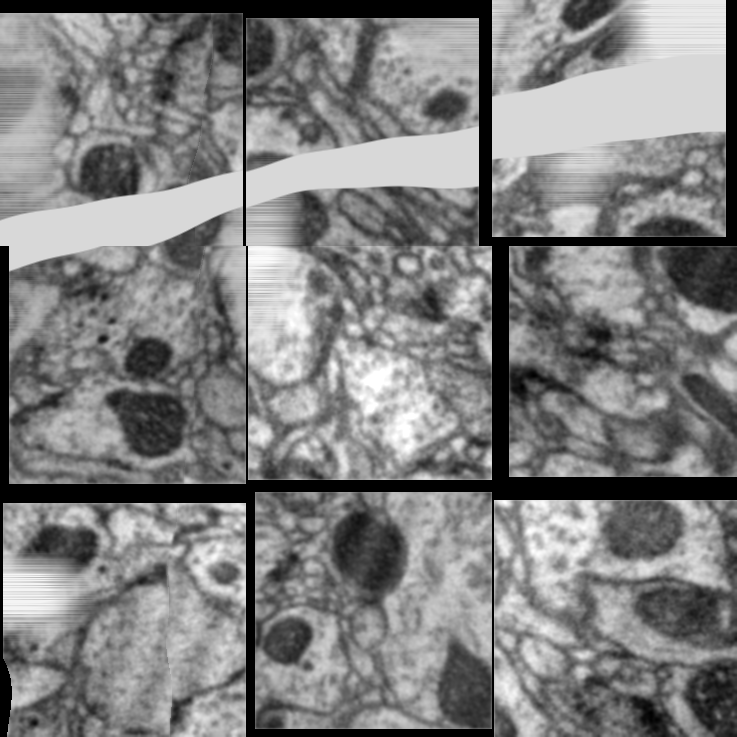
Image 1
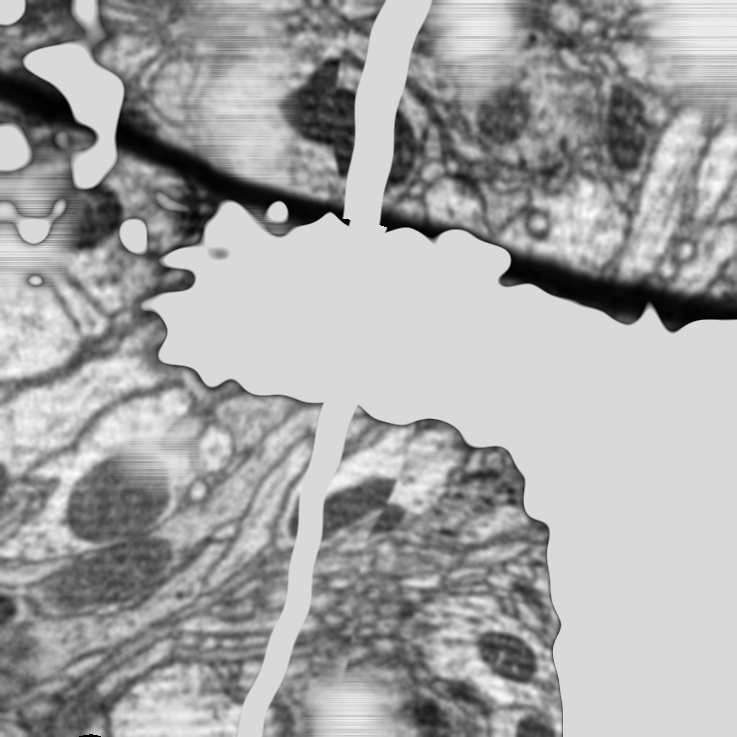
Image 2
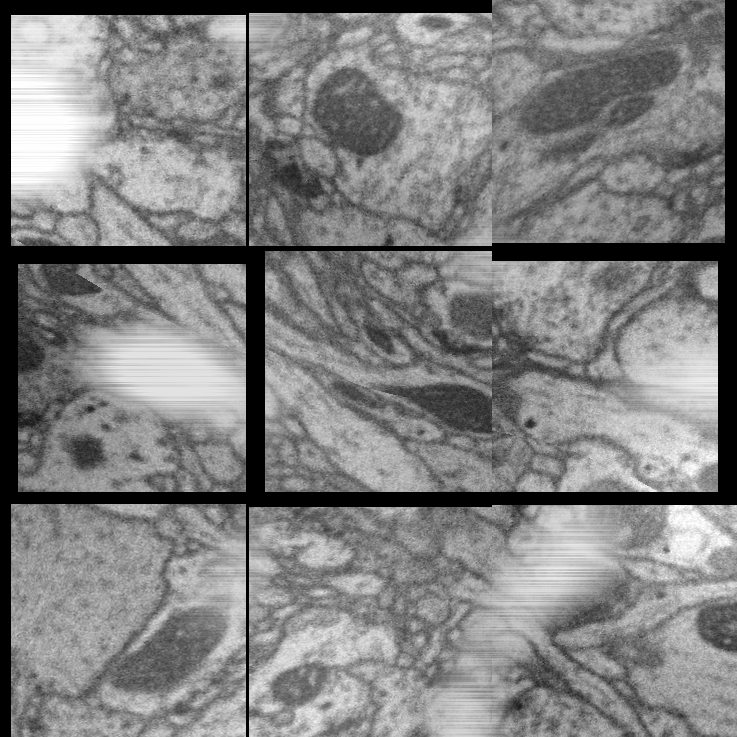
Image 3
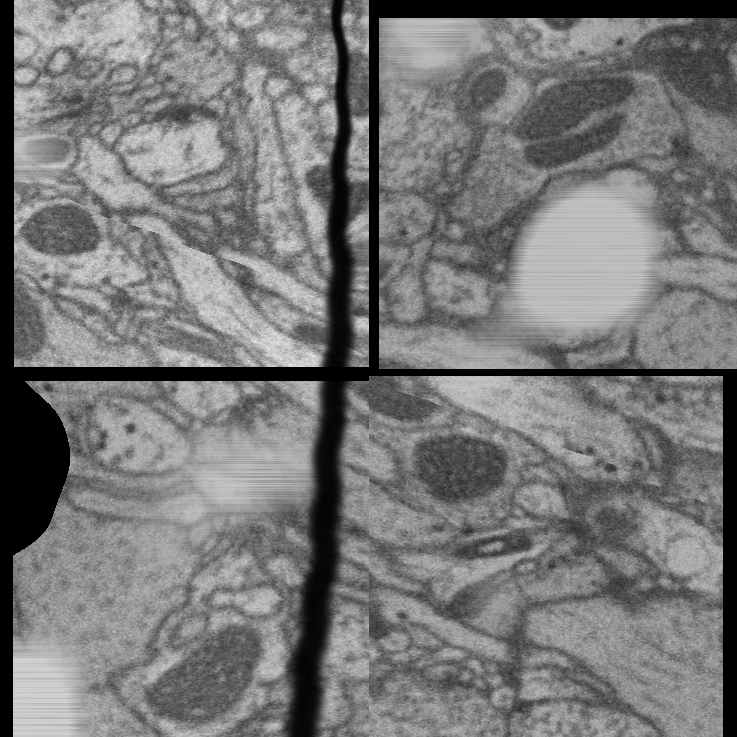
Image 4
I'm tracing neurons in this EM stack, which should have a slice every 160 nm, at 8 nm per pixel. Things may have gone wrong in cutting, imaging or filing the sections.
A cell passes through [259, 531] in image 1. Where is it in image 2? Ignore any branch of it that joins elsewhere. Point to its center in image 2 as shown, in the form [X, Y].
[541, 578]

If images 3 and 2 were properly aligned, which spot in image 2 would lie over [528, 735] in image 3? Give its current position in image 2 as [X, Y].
[193, 707]

